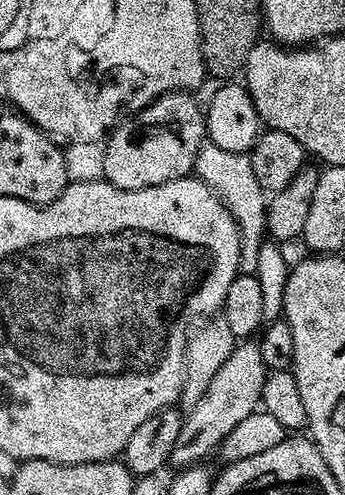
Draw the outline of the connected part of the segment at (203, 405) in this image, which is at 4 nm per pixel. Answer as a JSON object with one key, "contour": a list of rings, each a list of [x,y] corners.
{"contour":[[[244,340],[233,345],[226,364],[214,372],[214,380],[210,380],[210,388],[206,388],[202,400],[198,400],[198,404],[194,404],[194,408],[184,414],[182,432],[178,432],[171,465],[183,468],[203,463],[204,457],[211,450],[213,453],[226,440],[226,436],[230,436],[230,432],[234,432],[234,428],[246,420],[246,416],[257,413],[265,373],[259,341]]]}

